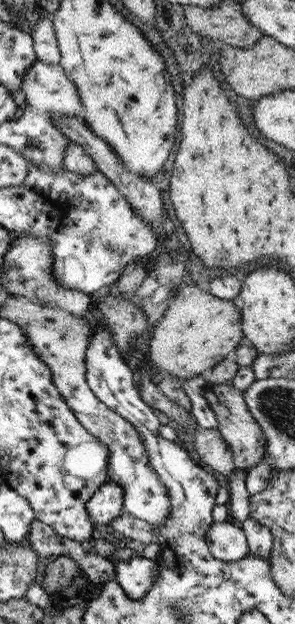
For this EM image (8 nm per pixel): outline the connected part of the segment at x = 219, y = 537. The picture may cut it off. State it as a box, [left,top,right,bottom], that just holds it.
[205,519,249,563]

